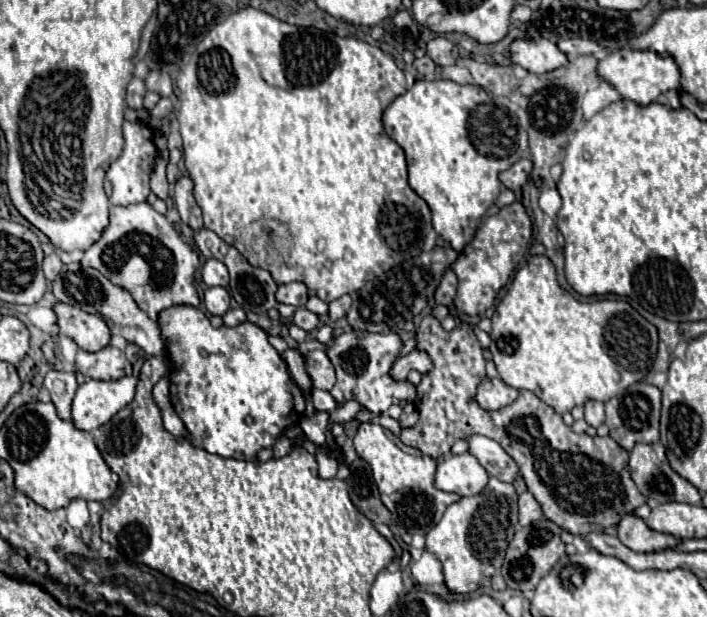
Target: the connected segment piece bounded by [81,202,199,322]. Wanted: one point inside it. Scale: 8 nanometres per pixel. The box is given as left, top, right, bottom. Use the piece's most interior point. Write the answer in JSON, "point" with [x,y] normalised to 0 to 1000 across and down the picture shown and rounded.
{"point":[197,407]}

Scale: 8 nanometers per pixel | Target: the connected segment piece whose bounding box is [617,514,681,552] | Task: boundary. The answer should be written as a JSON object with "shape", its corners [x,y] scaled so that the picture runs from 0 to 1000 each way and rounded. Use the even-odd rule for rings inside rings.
{"shape":[[[895,833],[884,836],[884,843],[878,843],[873,872],[895,895],[938,895],[946,888],[958,888],[963,878],[960,872],[955,872],[949,865],[924,862],[907,840],[901,840]]]}

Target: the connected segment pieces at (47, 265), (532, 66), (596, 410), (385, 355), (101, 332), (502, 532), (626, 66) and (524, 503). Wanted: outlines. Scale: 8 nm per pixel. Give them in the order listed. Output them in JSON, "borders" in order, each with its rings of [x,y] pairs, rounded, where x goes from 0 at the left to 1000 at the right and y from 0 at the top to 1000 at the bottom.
{"borders":[[[[75,408],[75,412],[69,412],[69,415],[64,415],[64,421],[61,421],[61,444],[64,444],[64,451],[72,457],[72,454],[78,454],[78,447],[83,444],[83,438],[86,438],[86,431],[89,431],[89,425],[86,425],[86,418]]],[[[728,65],[723,71],[723,97],[754,120],[771,120],[799,107],[802,88],[796,88],[785,68],[762,65]]],[[[836,648],[833,655],[827,655],[827,681],[830,681],[830,687],[836,687],[839,694],[850,690],[850,687],[856,684],[856,658],[853,658],[853,652]]],[[[482,541],[471,548],[463,564],[463,577],[477,603],[477,619],[468,632],[468,642],[477,655],[488,655],[494,648],[508,652],[513,661],[525,668],[547,668],[553,655],[587,652],[590,629],[579,616],[556,616],[550,600],[556,587],[567,580],[567,545],[564,541]]],[[[81,493],[78,509],[83,515],[83,538],[103,548],[120,571],[140,571],[154,561],[157,535],[140,509],[126,509],[100,493]]],[[[692,775],[692,784],[675,804],[652,807],[638,817],[621,849],[604,865],[604,891],[627,914],[629,947],[638,959],[669,959],[683,937],[694,937],[711,914],[717,875],[731,849],[731,797],[726,784]]],[[[876,81],[853,94],[844,107],[844,120],[861,133],[881,162],[893,162],[901,172],[915,172],[929,162],[932,152],[943,146],[960,143],[960,117],[958,104],[952,104],[949,91],[935,91],[926,84],[901,84],[901,81]]],[[[740,797],[734,804],[734,849],[745,853],[762,840],[765,840],[765,820],[760,817],[760,810],[748,797]]]]}

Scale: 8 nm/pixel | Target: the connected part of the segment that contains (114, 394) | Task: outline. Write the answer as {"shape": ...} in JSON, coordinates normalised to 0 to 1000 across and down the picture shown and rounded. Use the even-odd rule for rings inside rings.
{"shape":[[[177,609],[168,616],[137,619],[123,613],[103,645],[100,681],[109,697],[129,700],[154,684],[171,661],[177,661],[194,626],[192,609]]]}

